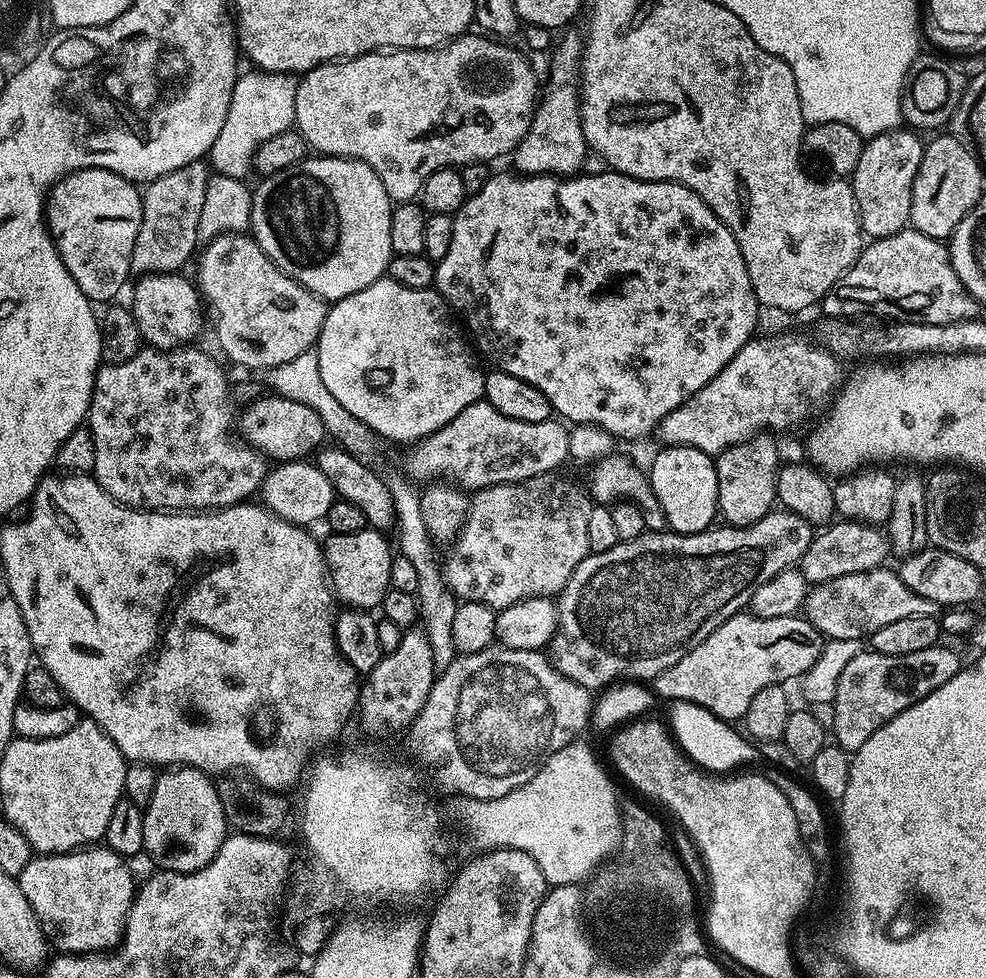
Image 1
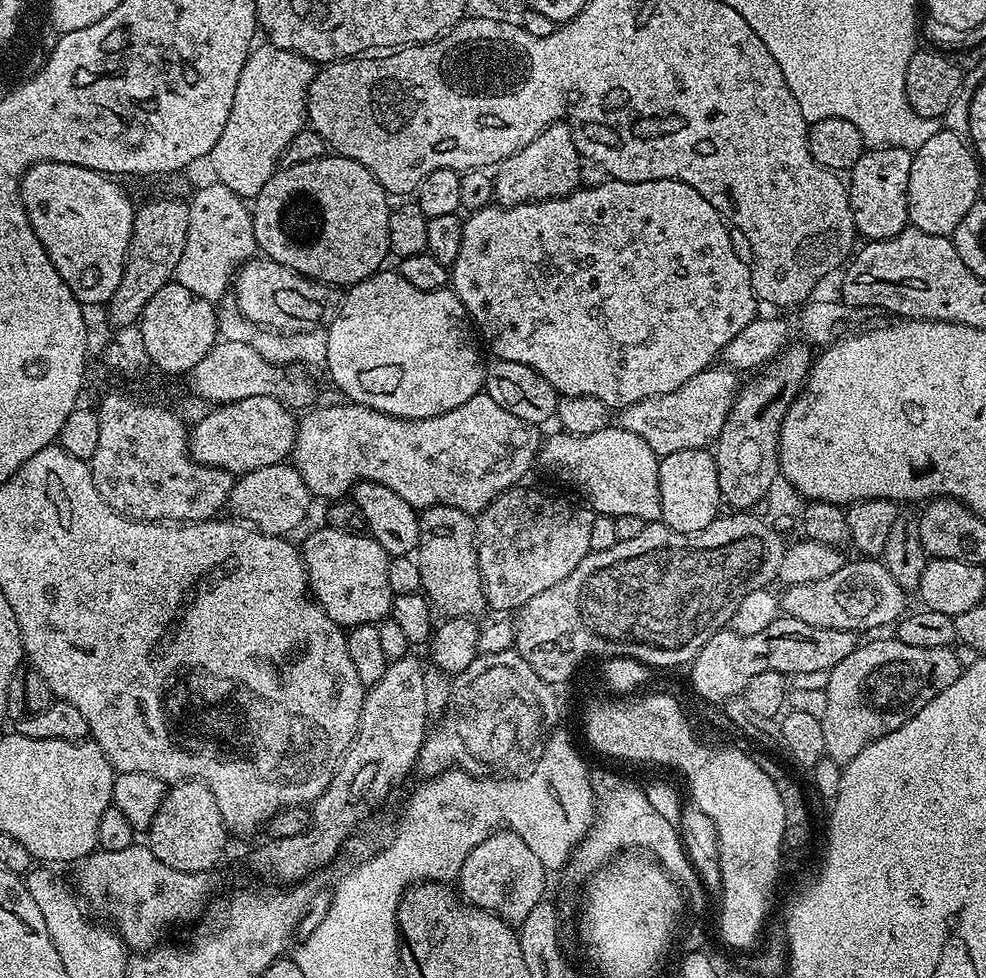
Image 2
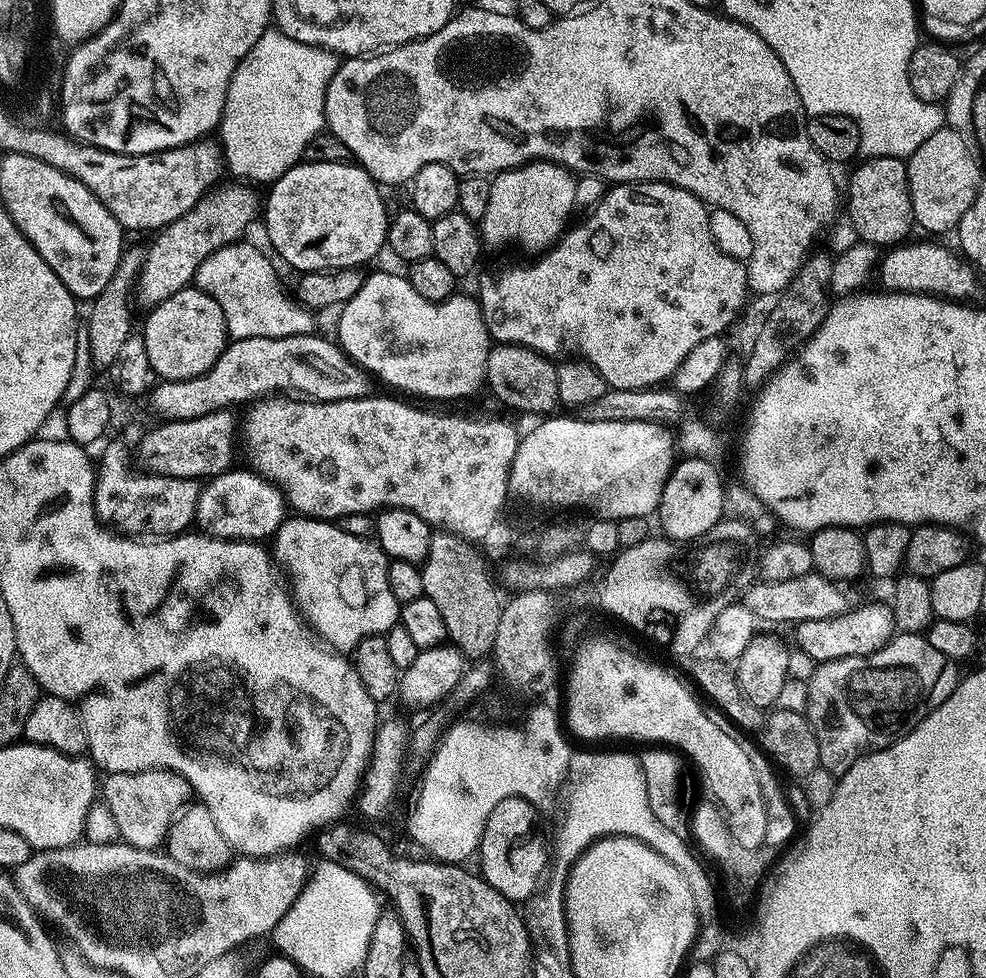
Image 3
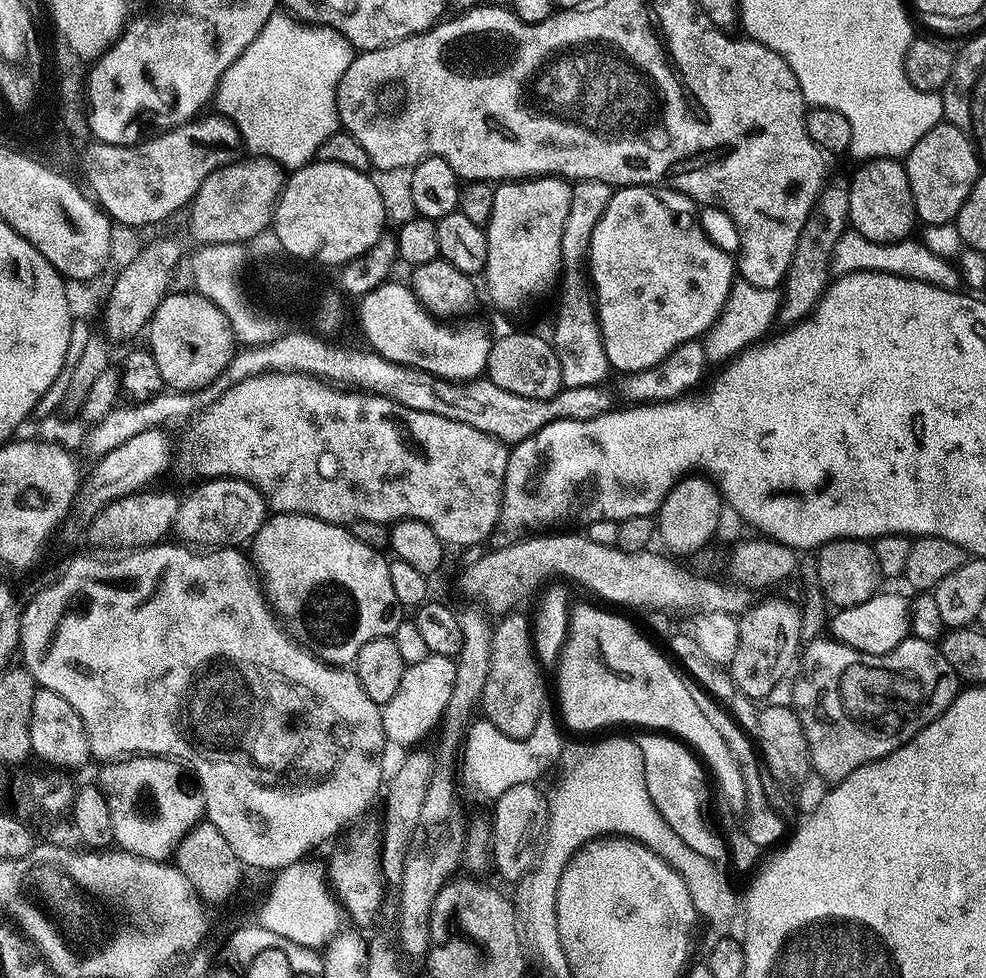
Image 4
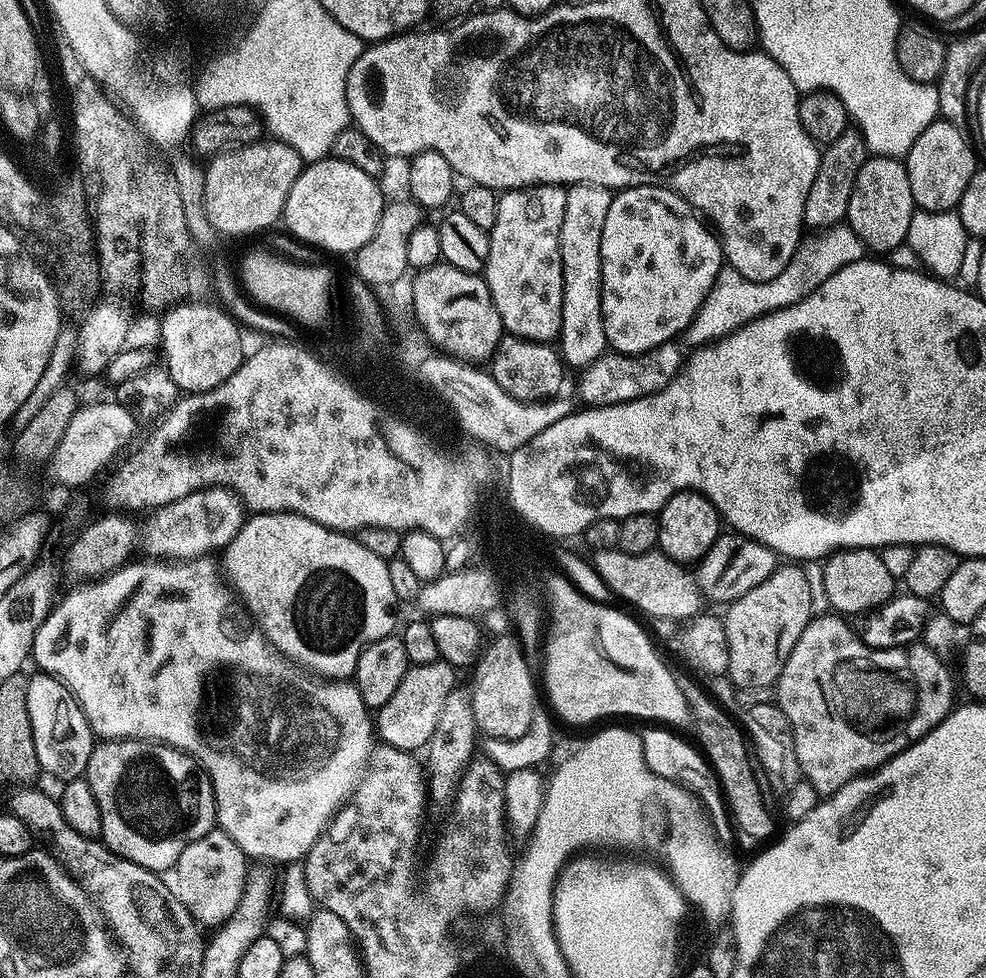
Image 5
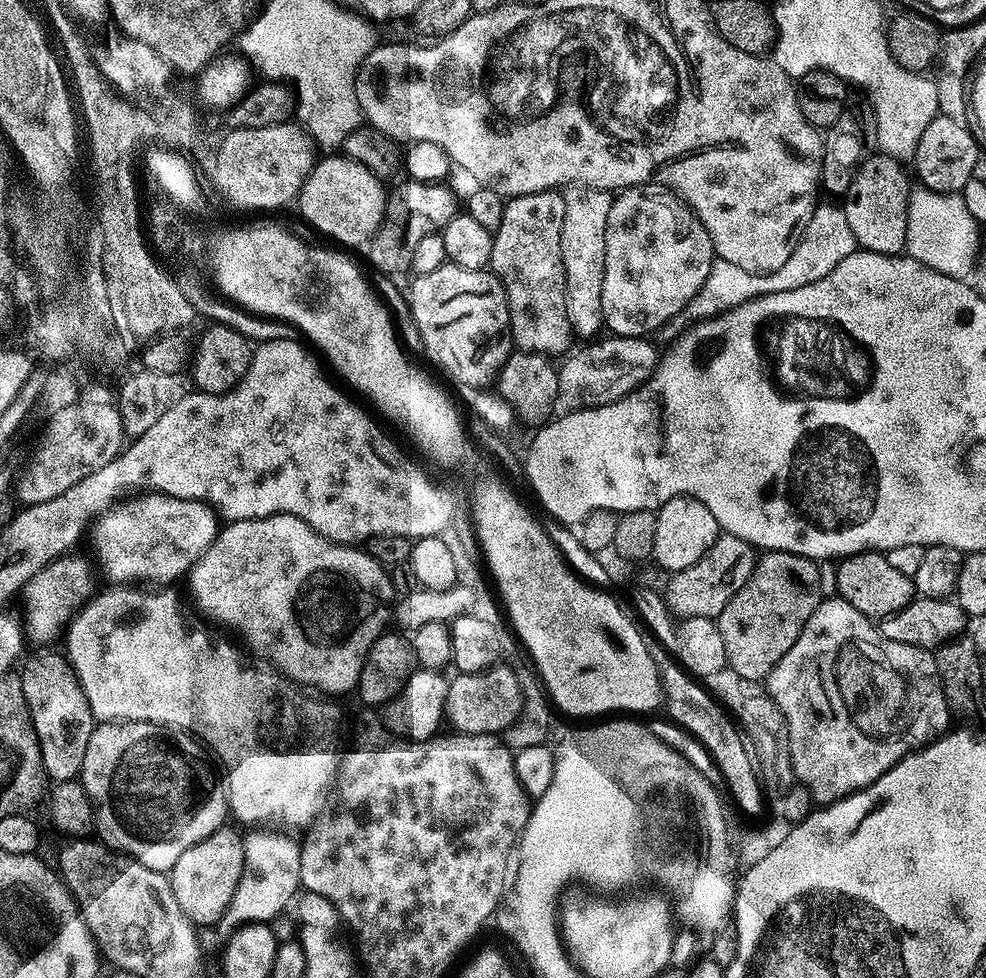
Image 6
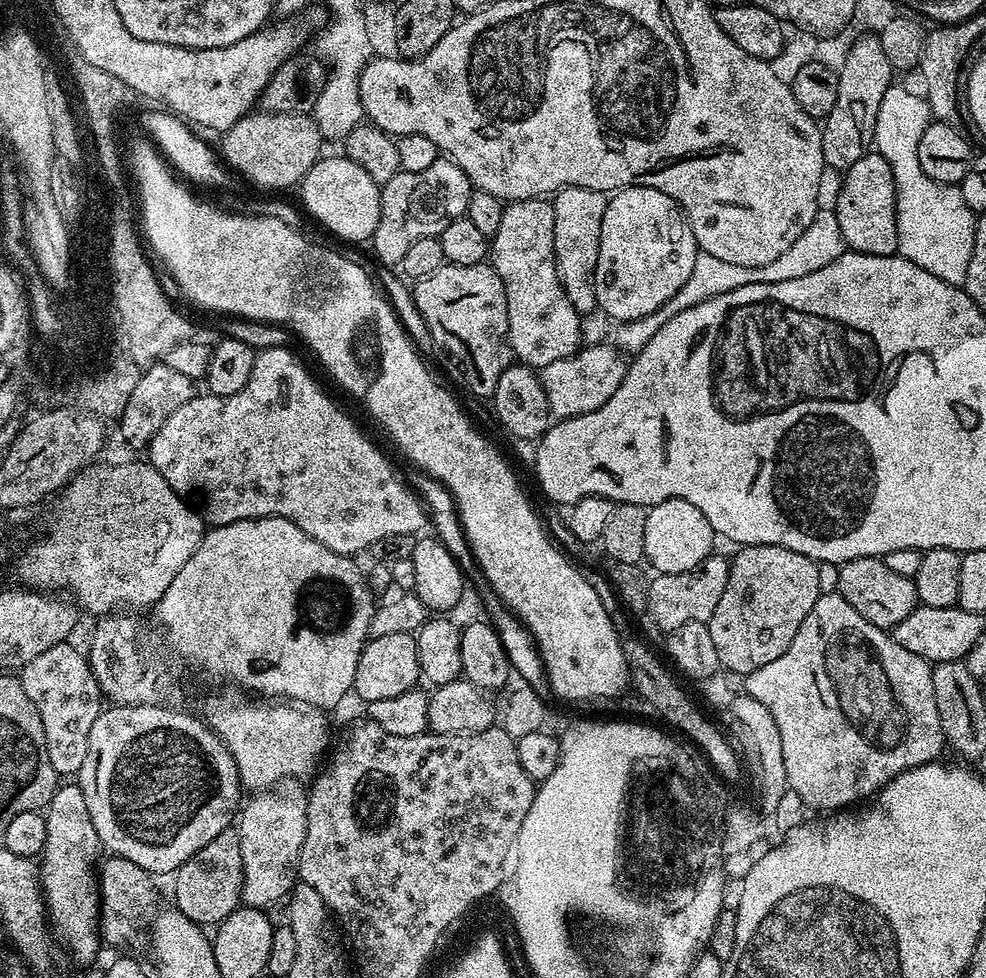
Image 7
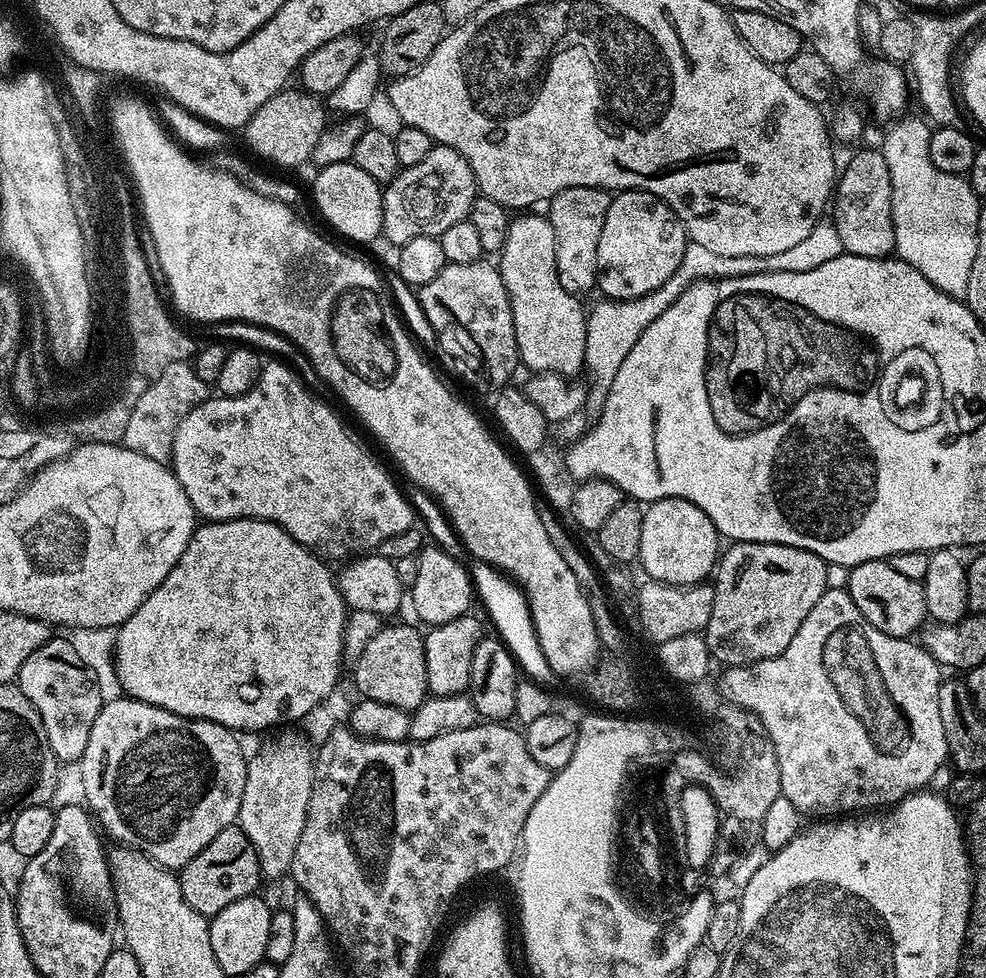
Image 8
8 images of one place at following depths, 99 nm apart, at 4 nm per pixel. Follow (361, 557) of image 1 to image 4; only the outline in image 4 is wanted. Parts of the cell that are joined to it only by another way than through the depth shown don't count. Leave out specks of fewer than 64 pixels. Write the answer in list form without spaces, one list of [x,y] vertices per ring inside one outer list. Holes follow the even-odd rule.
[[[272,514],[252,537],[251,548],[251,559],[262,577],[263,591],[275,615],[281,621],[288,620],[291,635],[325,664],[351,665],[366,642],[383,636],[395,637],[402,619],[402,609],[394,598],[388,560],[380,557],[383,555],[377,549],[358,542],[347,527],[315,520],[313,516]]]

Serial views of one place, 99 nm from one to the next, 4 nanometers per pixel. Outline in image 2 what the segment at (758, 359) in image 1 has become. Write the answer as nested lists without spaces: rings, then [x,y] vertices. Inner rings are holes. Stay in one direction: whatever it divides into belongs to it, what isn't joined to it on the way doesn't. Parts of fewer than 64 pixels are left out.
[[[713,366],[694,374],[690,382],[682,382],[678,390],[654,398],[627,404],[615,413],[617,425],[630,434],[638,434],[657,458],[678,454],[678,450],[694,450],[715,445],[718,434],[736,401],[737,373],[727,366]]]

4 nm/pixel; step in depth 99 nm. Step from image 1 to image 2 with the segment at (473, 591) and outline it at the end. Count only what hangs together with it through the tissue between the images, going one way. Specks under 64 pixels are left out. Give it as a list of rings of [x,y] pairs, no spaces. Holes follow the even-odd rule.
[[[513,486],[495,496],[479,513],[476,520],[476,553],[480,577],[484,583],[484,598],[489,609],[496,614],[515,613],[534,594],[550,590],[554,582],[562,582],[582,558],[592,551],[590,546],[590,526],[594,526],[594,513],[583,503],[575,504],[564,496],[551,496],[548,492],[539,492],[536,488]]]

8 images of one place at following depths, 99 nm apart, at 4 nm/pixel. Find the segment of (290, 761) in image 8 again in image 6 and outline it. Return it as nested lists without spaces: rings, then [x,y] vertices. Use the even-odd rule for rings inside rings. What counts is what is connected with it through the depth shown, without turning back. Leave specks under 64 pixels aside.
[[[272,834],[276,836],[251,836],[245,837],[244,839],[244,869],[242,870],[242,878],[238,882],[238,890],[234,890],[234,898],[230,898],[230,906],[226,910],[226,914],[222,914],[222,918],[214,926],[214,932],[223,938],[232,936],[234,932],[243,928],[247,924],[268,924],[272,922],[272,919],[283,910],[284,907],[291,905],[293,901],[297,899],[298,893],[301,891],[300,886],[300,844],[297,841],[292,841],[288,838],[282,838],[280,834]]]

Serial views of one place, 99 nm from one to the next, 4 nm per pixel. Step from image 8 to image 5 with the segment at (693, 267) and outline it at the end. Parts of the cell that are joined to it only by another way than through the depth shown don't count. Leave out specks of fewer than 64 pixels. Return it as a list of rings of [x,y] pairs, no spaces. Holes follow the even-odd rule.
[[[841,222],[834,227],[821,231],[814,240],[805,241],[790,258],[786,270],[766,282],[754,282],[738,270],[731,266],[724,266],[720,269],[720,274],[706,302],[692,320],[692,325],[682,333],[682,340],[685,345],[709,346],[723,339],[724,336],[731,335],[732,332],[739,331],[740,328],[751,323],[752,320],[759,319],[771,312],[777,312],[783,308],[797,304],[802,298],[809,296],[830,274],[838,274],[842,266],[850,266],[850,262],[858,262],[865,259],[866,249],[864,240],[854,234],[854,230],[849,228],[847,223]]]

